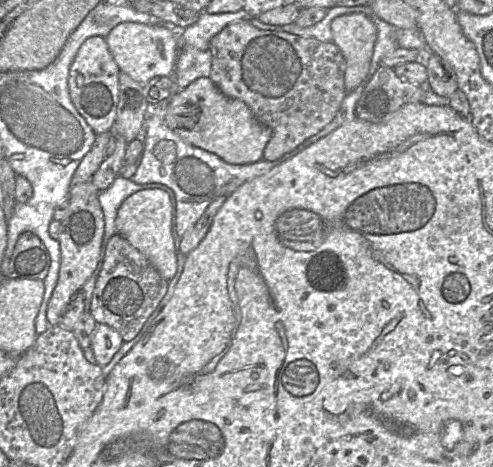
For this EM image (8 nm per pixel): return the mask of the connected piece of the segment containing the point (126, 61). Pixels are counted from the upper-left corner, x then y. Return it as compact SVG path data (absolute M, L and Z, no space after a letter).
M153 21L148 24L120 23L105 37L108 49L119 70L141 85L154 77L172 76L179 52L179 31Z

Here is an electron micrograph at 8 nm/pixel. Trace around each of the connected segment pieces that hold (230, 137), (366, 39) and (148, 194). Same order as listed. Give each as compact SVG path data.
M198 78L170 98L165 124L188 144L214 153L229 164L251 164L263 159L272 130L261 124L241 100L224 95L213 81Z
M364 13L344 14L331 22L333 43L345 60L346 93L364 81L370 69L377 40L377 27Z
M146 189L128 196L120 205L115 218L116 233L140 251L167 281L177 271L177 259L171 232L171 201L160 189Z

